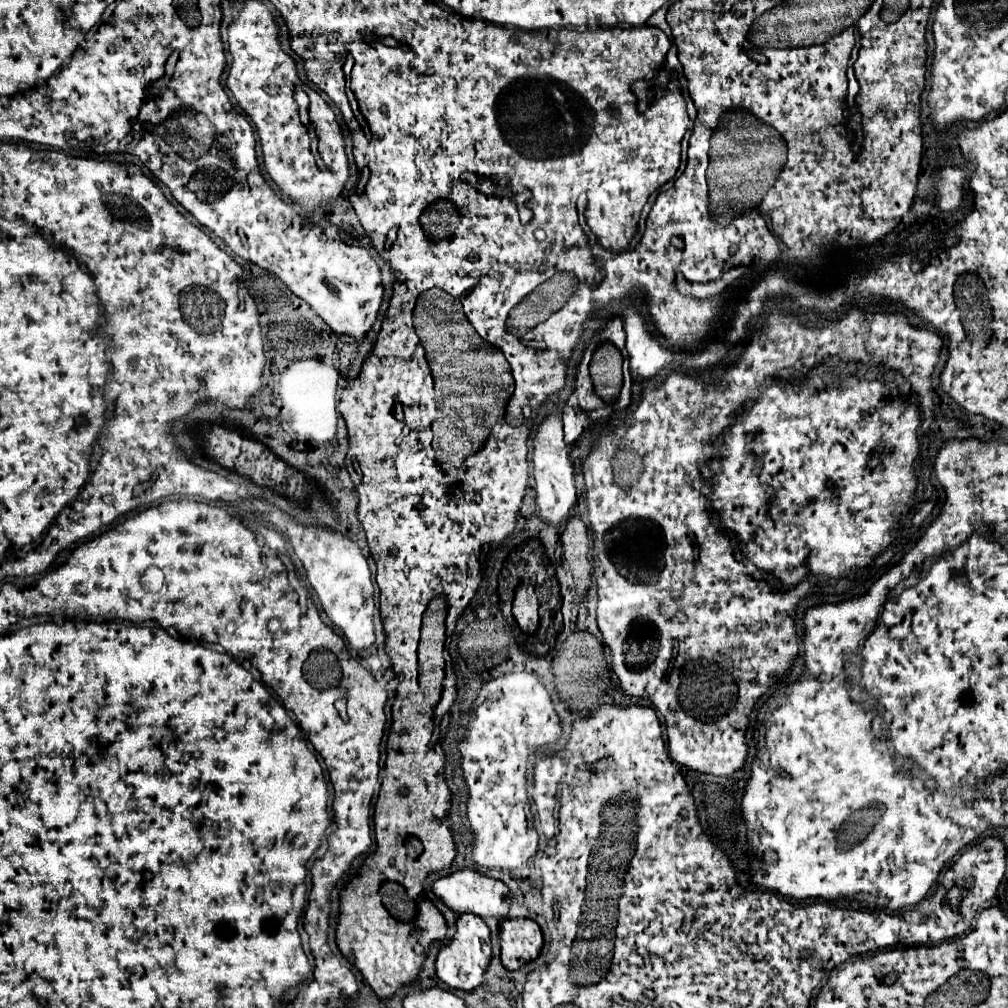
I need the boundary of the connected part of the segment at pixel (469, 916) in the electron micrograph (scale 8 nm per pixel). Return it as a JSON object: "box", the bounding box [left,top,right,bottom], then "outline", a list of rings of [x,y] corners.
{"box":[436,913,490,991],"outline":[[[462,913],[456,921],[456,935],[452,937],[450,943],[446,943],[438,951],[438,957],[436,957],[438,979],[454,989],[472,991],[482,983],[488,963],[490,963],[490,929],[488,929],[488,925],[484,923],[482,917],[476,917],[474,913]]]}

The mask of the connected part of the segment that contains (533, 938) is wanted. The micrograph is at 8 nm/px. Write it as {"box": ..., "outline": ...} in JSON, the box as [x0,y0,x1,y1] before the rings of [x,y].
{"box":[500,919,542,971],"outline":[[[502,919],[500,921],[500,959],[510,971],[536,959],[542,949],[542,933],[532,919]]]}

